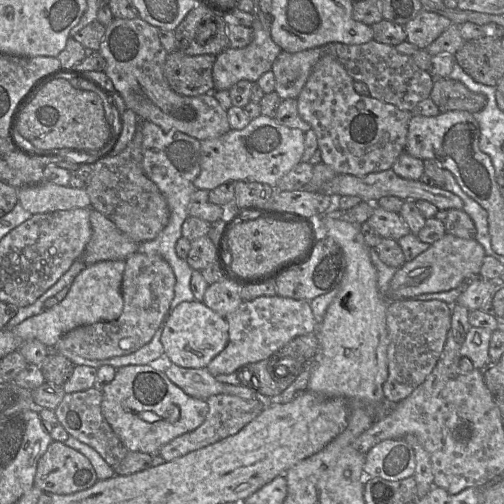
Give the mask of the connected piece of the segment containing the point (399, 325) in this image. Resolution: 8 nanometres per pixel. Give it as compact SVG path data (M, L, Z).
M413 298L391 301L386 312L389 336L388 377L383 385L385 401L397 404L421 385L435 368L451 327L452 305L440 300Z

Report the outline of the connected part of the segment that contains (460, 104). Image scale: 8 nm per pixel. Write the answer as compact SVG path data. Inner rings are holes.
M435 78L429 98L440 112L468 111L475 113L484 108L486 97L470 91L463 83L449 78Z

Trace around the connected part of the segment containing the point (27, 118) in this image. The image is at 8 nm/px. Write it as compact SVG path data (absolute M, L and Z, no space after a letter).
M65 79L46 84L21 112L17 128L22 137L36 148L70 151L83 156L82 151L103 148L110 137L103 100L96 93L75 88Z

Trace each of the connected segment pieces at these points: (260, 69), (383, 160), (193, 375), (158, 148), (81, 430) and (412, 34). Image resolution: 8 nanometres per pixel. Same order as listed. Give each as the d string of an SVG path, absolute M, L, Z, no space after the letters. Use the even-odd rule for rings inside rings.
M254 18L252 42L245 48L227 48L216 56L212 69L214 91L229 90L242 80L256 83L272 65L281 48L272 40L261 22Z
M324 55L313 68L306 84L297 97L300 117L314 129L321 152L321 162L337 174L364 176L388 170L405 151L411 111L400 110L396 106L377 100L371 96L358 94L353 87L354 79L344 66L333 56Z
M170 363L164 369L164 373L172 383L193 398L206 401L206 399L214 395L228 394L244 400L258 400L262 402L264 408L272 404L267 402L267 398L271 397L263 397L260 392L254 389L218 382L215 376L206 369L183 368Z
M142 121L142 167L146 176L153 181L166 198L170 218L168 225L151 241L140 243L138 252L146 255L159 255L173 269L175 275L174 298L170 305L172 311L181 302L195 301L190 288L193 269L175 251L177 241L182 237L182 225L189 216L188 204L197 190L194 180L200 173L201 141L179 130L166 130L150 121Z
M95 387L73 393L66 393L53 410L67 433L96 450L111 467L117 466L127 455L128 449L114 433L101 411L102 392Z
M421 11L403 27L407 35L406 41L425 50L452 24L451 20L439 14Z

